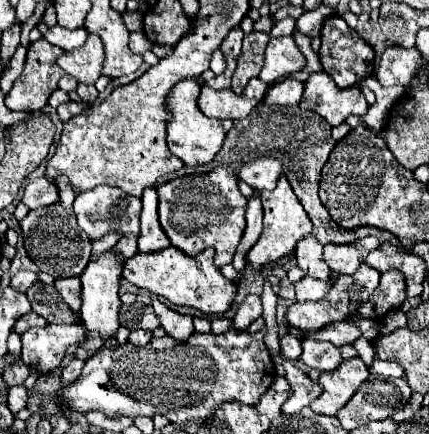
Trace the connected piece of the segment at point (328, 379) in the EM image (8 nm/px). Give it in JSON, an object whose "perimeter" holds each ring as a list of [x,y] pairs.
{"perimeter":[[[359,356],[343,360],[341,368],[333,372],[323,372],[319,378],[323,394],[311,402],[311,410],[317,414],[335,416],[335,412],[349,402],[367,376],[367,366]]]}

